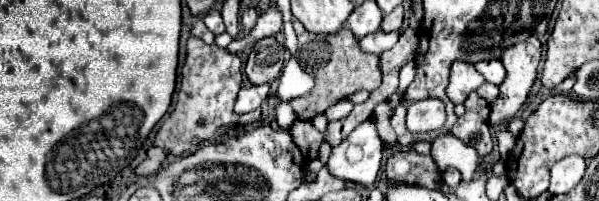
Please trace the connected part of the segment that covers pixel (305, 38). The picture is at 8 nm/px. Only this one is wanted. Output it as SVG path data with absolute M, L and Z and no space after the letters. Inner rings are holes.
M299 21L293 23L297 33L297 61L303 71L307 71L315 79L315 87L311 93L291 99L291 107L295 109L299 119L313 119L319 113L325 113L327 107L333 103L345 99L347 95L353 95L355 91L375 91L381 85L381 69L379 69L379 57L377 55L363 55L353 33L349 29L339 29L339 33L331 35L315 35L307 33Z

